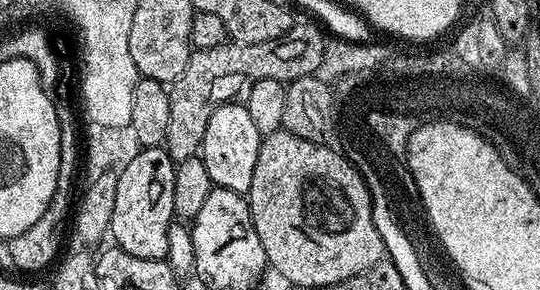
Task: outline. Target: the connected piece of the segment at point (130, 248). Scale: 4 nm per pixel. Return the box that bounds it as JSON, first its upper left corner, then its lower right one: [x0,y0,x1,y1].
[109,145,176,260]

